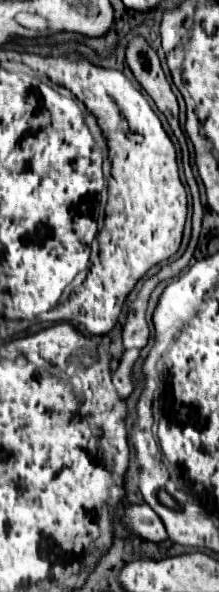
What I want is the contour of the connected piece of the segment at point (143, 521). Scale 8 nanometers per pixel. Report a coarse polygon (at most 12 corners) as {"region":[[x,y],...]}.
{"region":[[148,504],[130,506],[124,522],[150,542],[168,538],[160,516]]}

